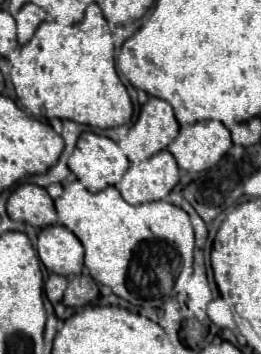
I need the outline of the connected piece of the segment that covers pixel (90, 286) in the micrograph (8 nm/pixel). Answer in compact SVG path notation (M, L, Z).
M76 274L70 278L66 294L64 294L64 302L68 306L84 306L86 302L96 300L100 294L96 280L92 280L92 276L88 274Z

